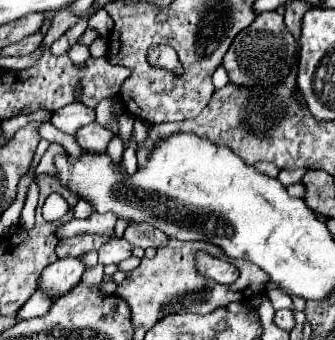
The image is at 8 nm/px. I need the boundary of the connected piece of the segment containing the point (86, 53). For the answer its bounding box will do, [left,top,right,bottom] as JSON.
[68,44,90,68]

